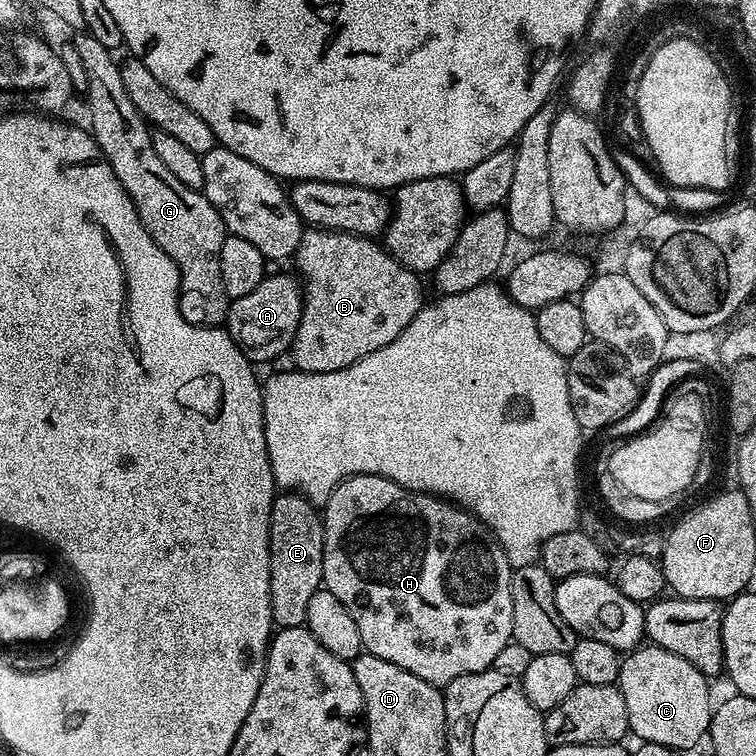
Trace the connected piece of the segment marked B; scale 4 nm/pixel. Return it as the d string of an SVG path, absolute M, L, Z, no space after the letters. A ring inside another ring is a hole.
M309 227L296 251L295 264L304 290L304 305L290 351L301 372L342 370L366 358L366 354L382 350L386 342L394 342L394 338L398 338L398 334L410 326L426 303L424 292L420 289L421 277L405 264L399 264L383 243L366 236Z

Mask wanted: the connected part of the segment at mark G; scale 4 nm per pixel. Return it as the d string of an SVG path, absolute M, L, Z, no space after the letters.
M80 30L71 37L71 44L82 58L82 70L86 70L86 86L88 91L88 120L92 137L96 145L104 151L104 157L110 162L114 174L120 185L126 190L126 194L134 202L138 218L142 226L150 234L150 238L166 255L172 259L174 266L180 275L180 313L186 322L197 324L200 328L215 328L223 325L228 319L229 298L226 294L226 286L222 286L222 242L226 235L226 229L218 210L205 198L203 191L195 192L190 186L185 186L174 178L169 170L154 151L152 141L153 129L148 121L138 114L134 102L130 102L130 94L126 94L126 86L122 86L122 74L120 65L113 49L102 46L89 32Z

